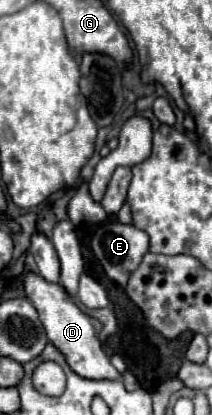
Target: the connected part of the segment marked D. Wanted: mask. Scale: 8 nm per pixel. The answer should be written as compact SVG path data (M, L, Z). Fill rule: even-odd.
M25 273L21 277L21 285L23 285L23 291L27 295L27 299L35 305L37 313L39 313L39 319L45 327L45 333L49 337L49 341L61 351L65 353L67 357L67 363L69 367L85 377L85 379L119 379L121 375L117 373L117 369L111 365L109 357L105 355L103 347L101 347L101 341L97 337L97 329L91 321L89 315L85 315L77 303L73 301L73 297L65 291L63 285L59 283L49 283L45 281L41 275L37 273Z

